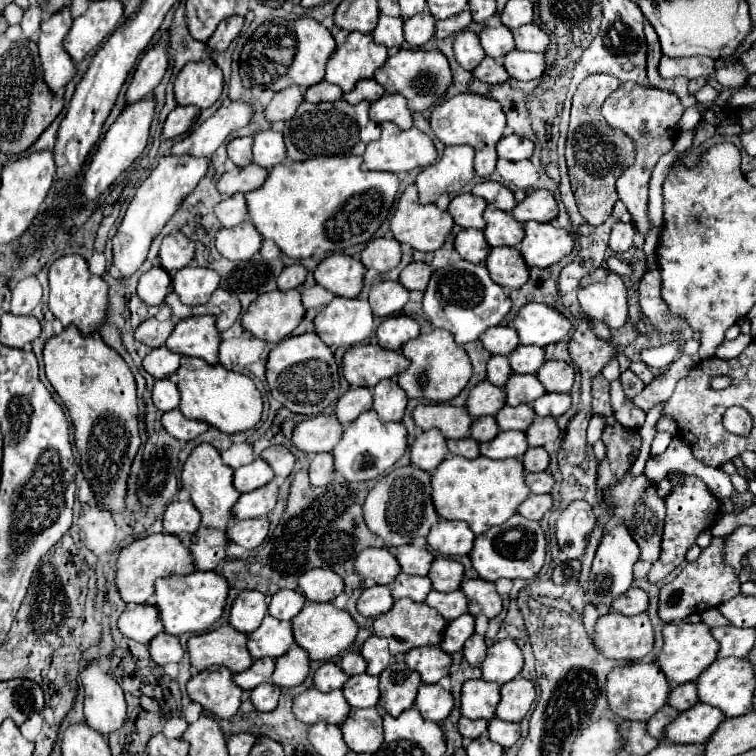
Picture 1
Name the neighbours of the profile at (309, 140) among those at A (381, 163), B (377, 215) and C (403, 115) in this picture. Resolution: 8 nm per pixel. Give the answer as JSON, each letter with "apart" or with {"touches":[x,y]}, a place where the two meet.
{"A":{"touches":[373,139]},"B":{"touches":[307,159]},"C":{"touches":[371,117]}}

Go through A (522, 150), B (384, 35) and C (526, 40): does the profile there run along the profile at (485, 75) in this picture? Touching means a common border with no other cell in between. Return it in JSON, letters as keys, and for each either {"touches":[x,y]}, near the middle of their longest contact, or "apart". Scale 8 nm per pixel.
{"A":"apart","B":"apart","C":"apart"}

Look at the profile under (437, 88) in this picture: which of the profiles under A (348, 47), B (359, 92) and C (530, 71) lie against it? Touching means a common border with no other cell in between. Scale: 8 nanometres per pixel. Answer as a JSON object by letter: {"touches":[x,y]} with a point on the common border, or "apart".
{"A":{"touches":[380,66]},"B":{"touches":[379,84]},"C":"apart"}

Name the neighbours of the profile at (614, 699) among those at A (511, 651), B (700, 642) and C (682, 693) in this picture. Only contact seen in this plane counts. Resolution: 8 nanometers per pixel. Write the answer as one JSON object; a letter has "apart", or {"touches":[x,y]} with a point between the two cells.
{"A":"apart","B":{"touches":[663,673]},"C":{"touches":[668,694]}}

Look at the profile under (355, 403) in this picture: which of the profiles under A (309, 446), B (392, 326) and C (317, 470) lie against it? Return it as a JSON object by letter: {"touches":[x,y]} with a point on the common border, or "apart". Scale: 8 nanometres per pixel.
{"A":{"touches":[338,420]},"B":"apart","C":"apart"}

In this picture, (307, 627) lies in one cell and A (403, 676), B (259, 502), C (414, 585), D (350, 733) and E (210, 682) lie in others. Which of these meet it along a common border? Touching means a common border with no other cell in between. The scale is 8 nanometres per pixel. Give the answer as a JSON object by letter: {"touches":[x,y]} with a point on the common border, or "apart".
{"A":"apart","B":"apart","C":"apart","D":"apart","E":"apart"}

